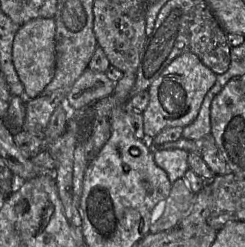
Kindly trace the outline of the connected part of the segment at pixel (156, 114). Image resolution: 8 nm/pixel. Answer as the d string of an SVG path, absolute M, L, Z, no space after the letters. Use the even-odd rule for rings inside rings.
M191 52L176 57L147 90L150 100L143 111L144 133L155 137L169 127L185 127L192 123L208 91L214 86L217 74Z

